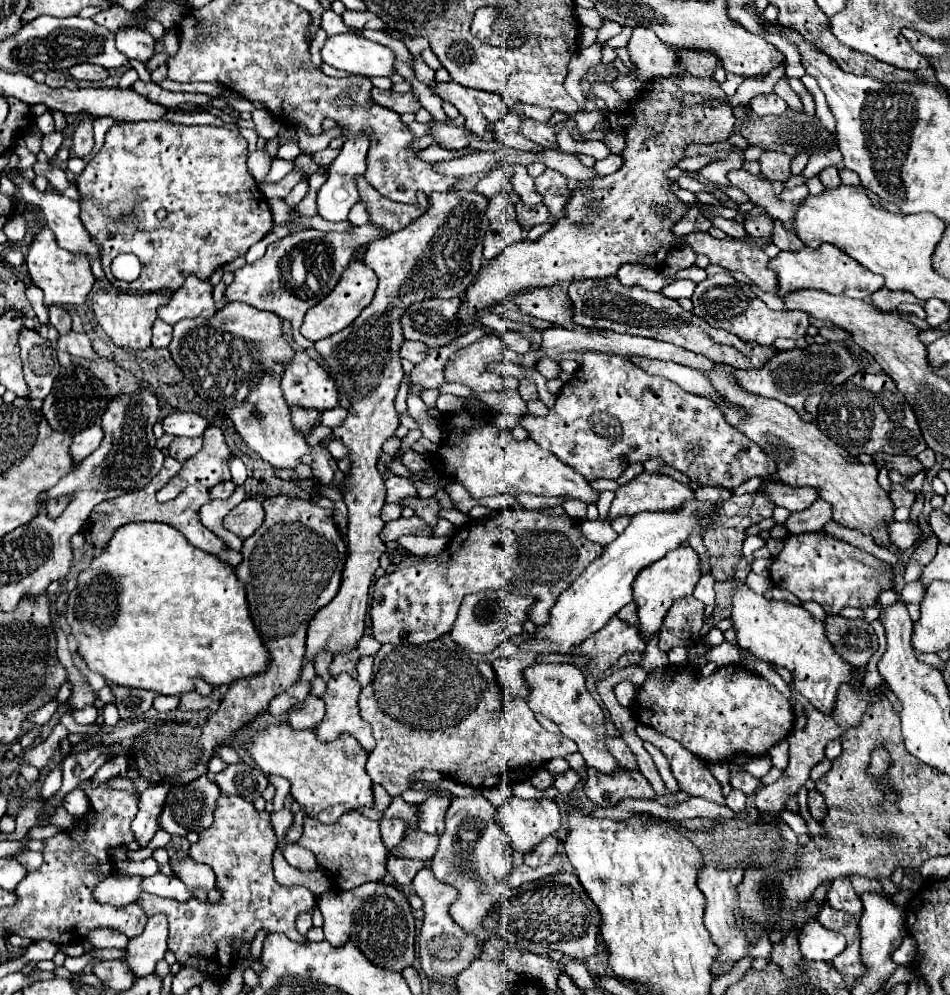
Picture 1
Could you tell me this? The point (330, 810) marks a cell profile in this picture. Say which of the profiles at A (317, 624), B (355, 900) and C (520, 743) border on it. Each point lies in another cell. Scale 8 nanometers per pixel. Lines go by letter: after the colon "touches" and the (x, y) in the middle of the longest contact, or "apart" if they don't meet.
A: apart
B: apart
C: touches (366, 770)

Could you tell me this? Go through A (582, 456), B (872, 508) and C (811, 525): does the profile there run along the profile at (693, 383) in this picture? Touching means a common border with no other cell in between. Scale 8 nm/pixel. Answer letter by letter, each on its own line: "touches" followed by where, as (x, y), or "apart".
A: touches (665, 378)
B: touches (710, 383)
C: apart

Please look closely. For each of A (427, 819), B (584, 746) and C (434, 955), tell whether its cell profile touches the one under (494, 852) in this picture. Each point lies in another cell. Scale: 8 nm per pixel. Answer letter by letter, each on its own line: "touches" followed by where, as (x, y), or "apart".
A: touches (444, 818)
B: apart
C: touches (451, 905)

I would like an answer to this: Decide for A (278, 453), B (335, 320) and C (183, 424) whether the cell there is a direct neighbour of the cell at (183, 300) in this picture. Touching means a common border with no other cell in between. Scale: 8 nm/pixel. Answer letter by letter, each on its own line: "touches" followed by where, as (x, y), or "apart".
A: touches (197, 316)
B: apart
C: apart

